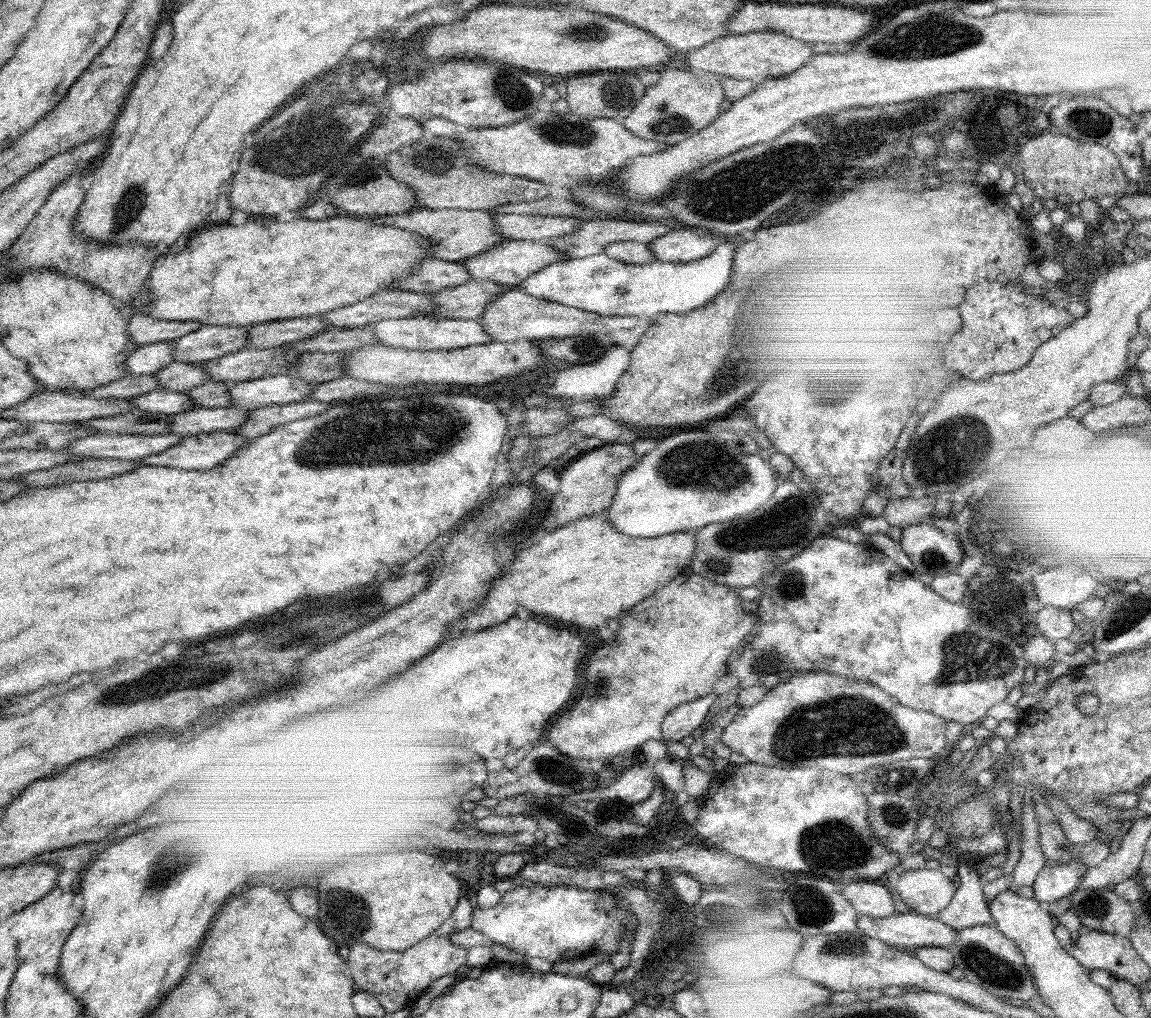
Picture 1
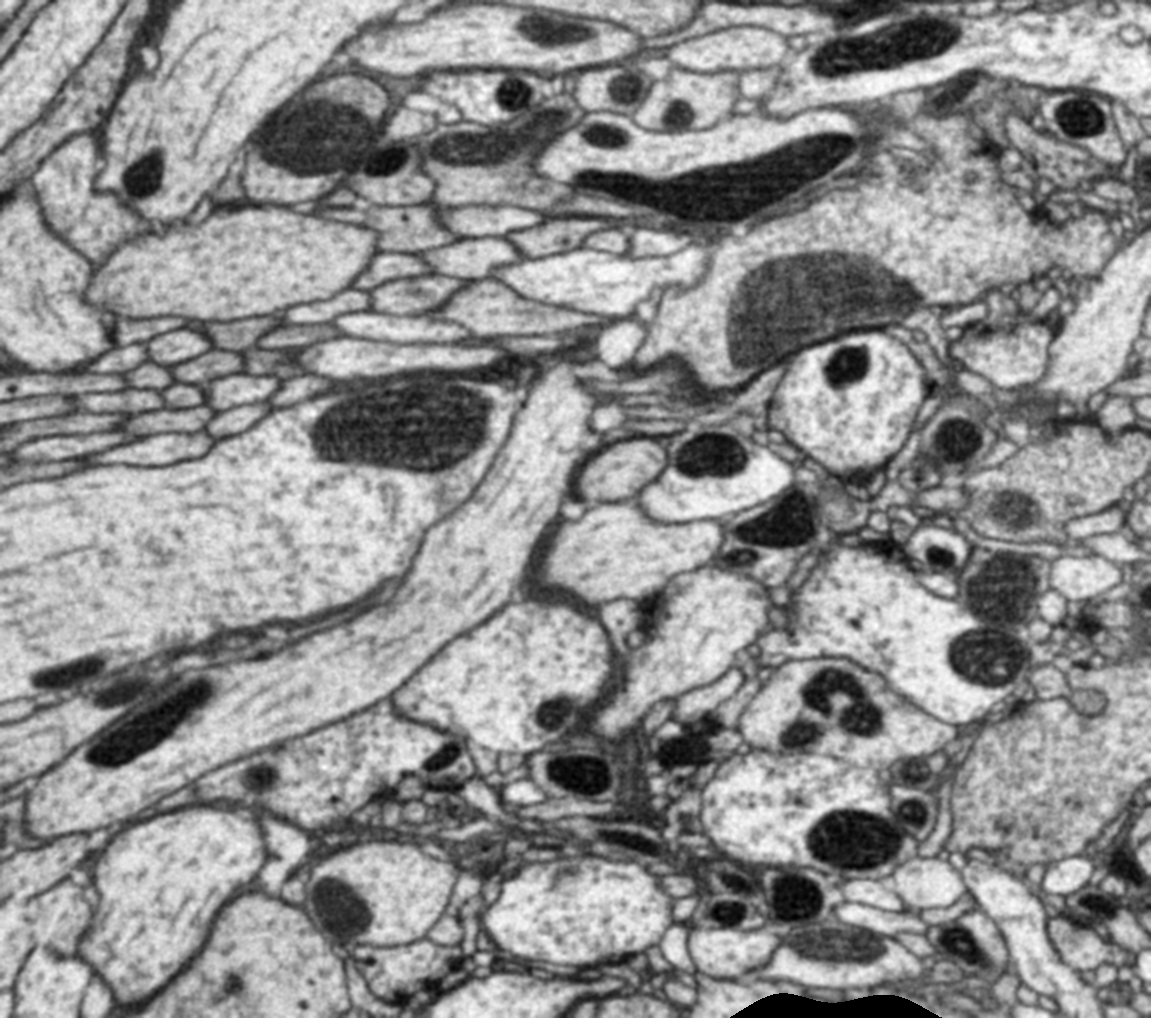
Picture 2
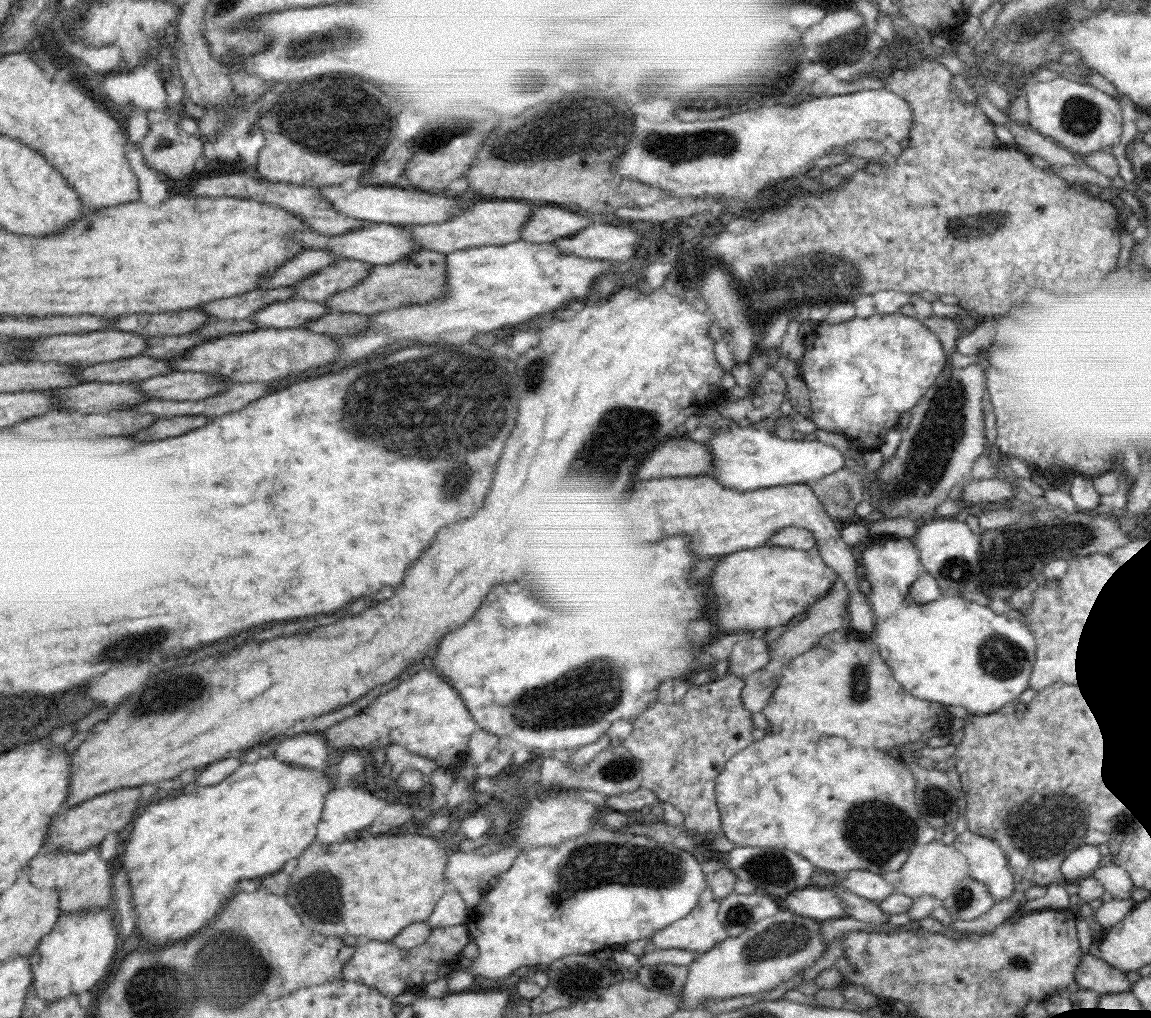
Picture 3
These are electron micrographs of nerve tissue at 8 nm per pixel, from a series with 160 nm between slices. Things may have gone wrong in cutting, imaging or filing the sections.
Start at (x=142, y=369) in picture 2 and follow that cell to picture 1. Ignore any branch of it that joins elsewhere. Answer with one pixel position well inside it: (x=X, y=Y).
(x=182, y=377)

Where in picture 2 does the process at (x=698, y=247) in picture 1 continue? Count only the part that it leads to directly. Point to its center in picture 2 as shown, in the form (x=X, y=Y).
(x=647, y=242)

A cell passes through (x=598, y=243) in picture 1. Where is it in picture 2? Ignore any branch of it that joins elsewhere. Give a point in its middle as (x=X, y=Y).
(x=560, y=236)

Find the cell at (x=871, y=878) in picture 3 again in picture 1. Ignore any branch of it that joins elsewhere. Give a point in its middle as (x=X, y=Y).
(x=870, y=899)

